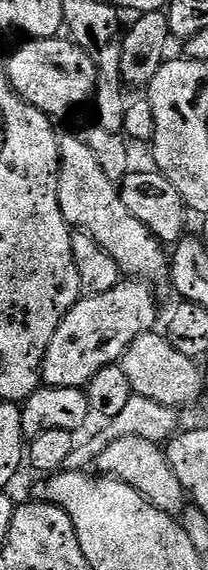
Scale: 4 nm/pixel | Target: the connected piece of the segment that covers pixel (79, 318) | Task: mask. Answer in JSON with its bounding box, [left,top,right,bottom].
[43,279,157,387]

